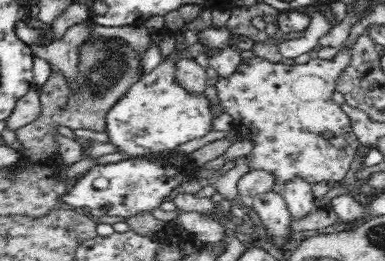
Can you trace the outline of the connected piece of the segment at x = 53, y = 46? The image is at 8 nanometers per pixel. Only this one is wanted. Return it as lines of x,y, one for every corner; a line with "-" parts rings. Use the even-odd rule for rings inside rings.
88,20
72,25
61,39
51,41
46,46
29,45
34,56
44,58
53,69
59,70
63,74
73,92
76,92
79,47
83,44
85,38
94,35
89,25
91,23

